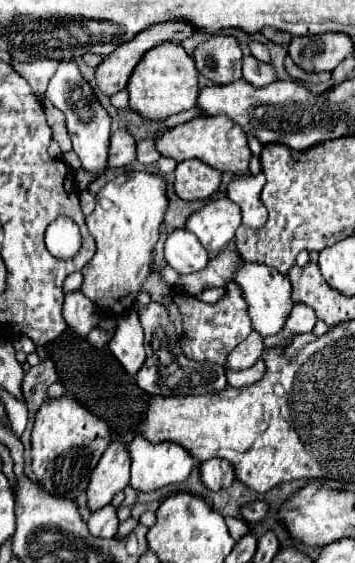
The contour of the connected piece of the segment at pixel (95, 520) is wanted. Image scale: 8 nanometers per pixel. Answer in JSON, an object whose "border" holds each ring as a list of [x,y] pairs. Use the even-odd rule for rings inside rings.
{"border":[[[106,505],[100,511],[94,511],[88,519],[88,531],[94,537],[112,539],[116,529],[118,529],[118,519],[116,519],[116,509],[112,505]]]}

